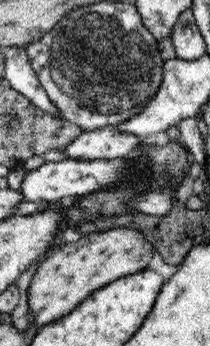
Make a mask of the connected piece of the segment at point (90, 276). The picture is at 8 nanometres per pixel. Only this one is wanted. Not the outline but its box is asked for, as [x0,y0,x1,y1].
[27,227,153,328]

